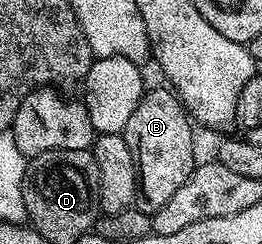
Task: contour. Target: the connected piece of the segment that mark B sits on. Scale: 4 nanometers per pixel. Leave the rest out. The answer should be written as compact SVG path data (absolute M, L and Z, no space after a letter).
M165 85L150 86L127 121L123 134L137 166L139 199L150 212L157 211L191 177L195 166L192 126L185 104Z

